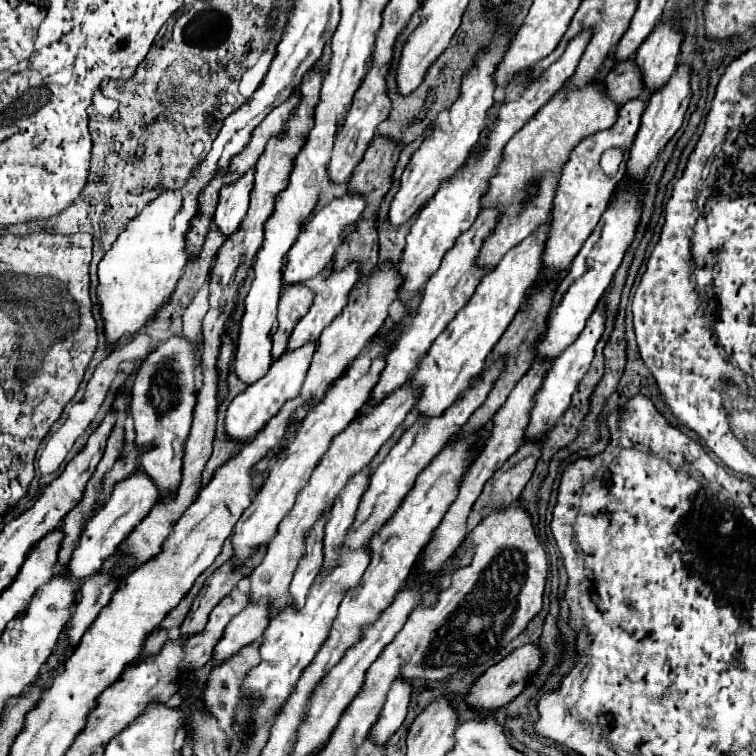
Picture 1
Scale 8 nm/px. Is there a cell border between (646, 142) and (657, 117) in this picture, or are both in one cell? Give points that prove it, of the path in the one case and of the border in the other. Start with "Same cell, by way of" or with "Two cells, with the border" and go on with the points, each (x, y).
Same cell, by way of (647, 143), (656, 138)

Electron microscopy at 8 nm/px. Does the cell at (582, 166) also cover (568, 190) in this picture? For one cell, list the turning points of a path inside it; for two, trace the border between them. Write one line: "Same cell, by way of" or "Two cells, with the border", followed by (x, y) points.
Same cell, by way of (583, 180)

